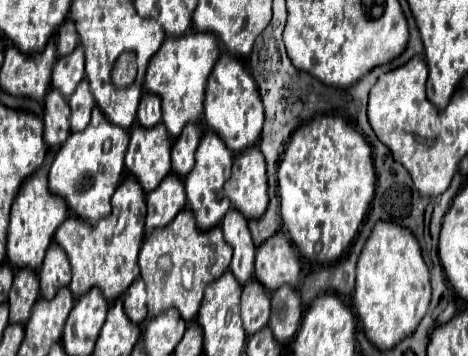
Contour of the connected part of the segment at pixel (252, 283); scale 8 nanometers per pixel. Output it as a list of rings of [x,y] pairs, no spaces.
[[[248,280],[242,288],[242,304],[240,304],[240,316],[246,328],[246,334],[252,336],[260,328],[268,324],[270,318],[270,292],[258,284],[258,280]]]

